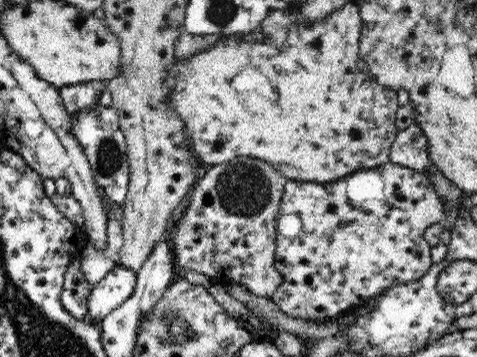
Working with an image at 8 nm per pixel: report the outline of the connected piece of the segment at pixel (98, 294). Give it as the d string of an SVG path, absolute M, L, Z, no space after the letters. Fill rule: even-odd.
M116 265L100 282L93 285L87 321L94 324L101 322L107 314L133 296L136 282L137 272L134 269Z

